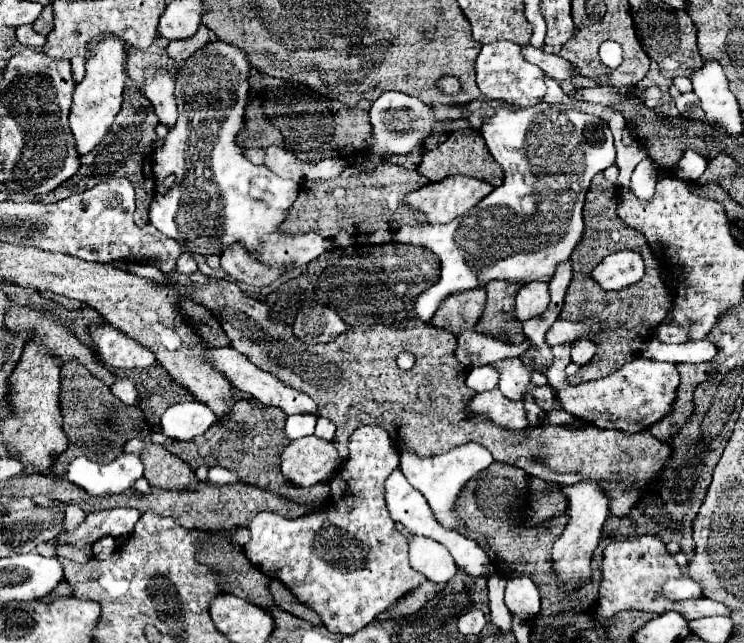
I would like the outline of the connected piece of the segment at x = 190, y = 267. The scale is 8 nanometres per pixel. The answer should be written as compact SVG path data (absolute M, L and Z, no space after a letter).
M182 252L182 256L178 258L178 264L176 264L176 272L180 272L180 274L192 274L196 270L198 270L198 266L192 260L192 256L186 254L186 252Z

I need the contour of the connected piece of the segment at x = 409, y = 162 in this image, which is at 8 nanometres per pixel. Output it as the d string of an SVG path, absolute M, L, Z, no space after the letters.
M416 148L416 152L410 152L410 154L406 154L406 156L384 156L384 158L386 158L386 162L390 162L390 164L398 164L398 166L402 166L402 168L416 170L418 164L422 162L422 150Z

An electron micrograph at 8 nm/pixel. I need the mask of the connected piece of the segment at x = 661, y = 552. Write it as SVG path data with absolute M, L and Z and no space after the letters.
M638 536L638 538L626 538L610 542L604 550L602 560L602 580L600 580L600 596L596 602L596 614L600 618L612 618L614 614L622 610L644 610L654 614L666 614L670 610L682 612L686 620L706 618L706 616L728 616L728 608L724 604L718 604L708 598L698 600L684 600L674 602L664 596L664 584L668 578L684 576L680 566L676 564L674 556L668 554L664 542L658 536Z

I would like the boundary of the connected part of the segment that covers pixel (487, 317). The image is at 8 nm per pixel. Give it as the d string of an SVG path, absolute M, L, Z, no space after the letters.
M500 280L488 282L486 308L474 330L490 338L500 336L500 332L504 330L510 332L508 344L522 344L526 340L522 328L518 328L518 324L510 324L510 320L514 320L514 296L518 290L520 284L510 284Z

